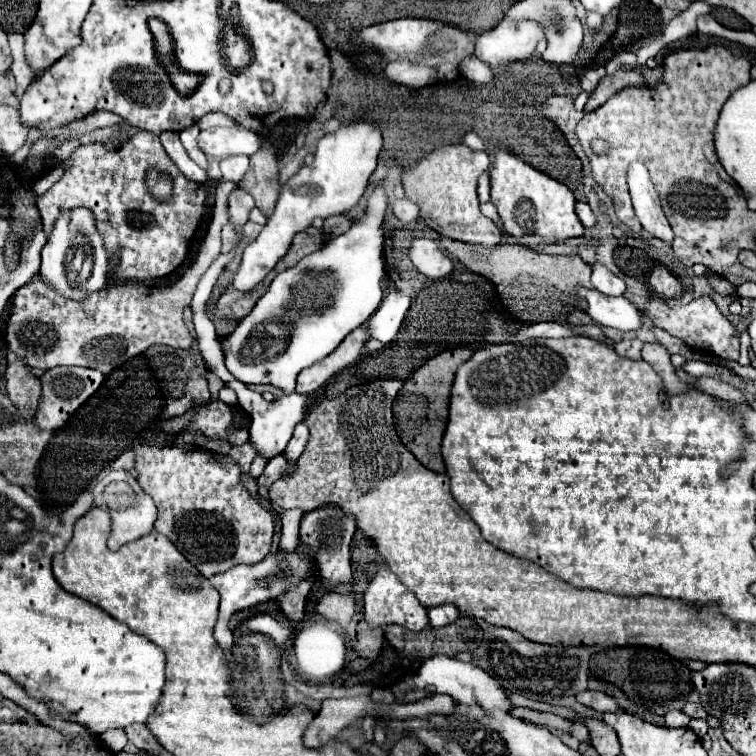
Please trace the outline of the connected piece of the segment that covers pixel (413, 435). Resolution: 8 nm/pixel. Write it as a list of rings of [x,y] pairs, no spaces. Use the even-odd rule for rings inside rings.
[[[455,348],[431,358],[403,382],[403,388],[393,402],[393,418],[399,438],[419,458],[419,462],[433,472],[439,472],[439,434],[443,434],[447,426],[453,374],[465,360],[471,358],[471,354],[473,352],[469,348]]]

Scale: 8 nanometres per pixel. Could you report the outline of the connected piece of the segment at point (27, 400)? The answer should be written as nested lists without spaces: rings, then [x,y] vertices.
[[[15,360],[9,364],[5,372],[7,382],[7,396],[19,410],[19,414],[25,420],[31,420],[37,408],[37,402],[41,398],[41,382],[39,378],[29,374],[29,366],[25,366],[21,360]]]

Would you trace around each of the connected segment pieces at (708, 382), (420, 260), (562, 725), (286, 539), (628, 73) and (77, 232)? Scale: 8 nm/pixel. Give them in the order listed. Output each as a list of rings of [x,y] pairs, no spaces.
[[[699,378],[697,381],[697,390],[711,394],[715,398],[721,400],[729,400],[729,402],[739,402],[739,404],[747,404],[747,400],[743,398],[743,394],[739,390],[735,390],[733,386],[717,380],[717,378]]]
[[[427,238],[413,240],[409,256],[417,270],[427,278],[443,278],[453,270],[453,260],[437,246],[437,242]]]
[[[513,708],[513,714],[523,718],[523,720],[527,720],[527,722],[545,726],[545,728],[555,728],[555,730],[561,730],[561,732],[571,732],[573,730],[573,722],[571,720],[555,716],[555,714],[535,712],[535,710],[529,710],[529,708]]]
[[[283,510],[281,514],[281,542],[279,550],[291,552],[299,546],[299,524],[303,518],[301,510]]]
[[[619,70],[611,76],[603,76],[601,82],[597,84],[597,88],[591,92],[591,96],[585,104],[585,112],[593,112],[601,104],[605,104],[615,92],[619,92],[627,86],[641,86],[643,82],[645,82],[643,76],[637,74],[635,70]]]
[[[75,208],[63,212],[61,218],[57,218],[49,240],[43,246],[41,274],[51,288],[59,290],[71,300],[83,300],[85,294],[91,294],[107,284],[107,252],[91,210]]]

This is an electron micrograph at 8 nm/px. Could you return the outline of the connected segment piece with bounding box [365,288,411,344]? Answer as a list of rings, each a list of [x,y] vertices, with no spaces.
[[[397,288],[387,290],[379,308],[373,312],[373,316],[365,324],[369,330],[369,336],[383,344],[391,344],[405,320],[409,306],[411,306],[411,300],[407,294],[399,292]]]

